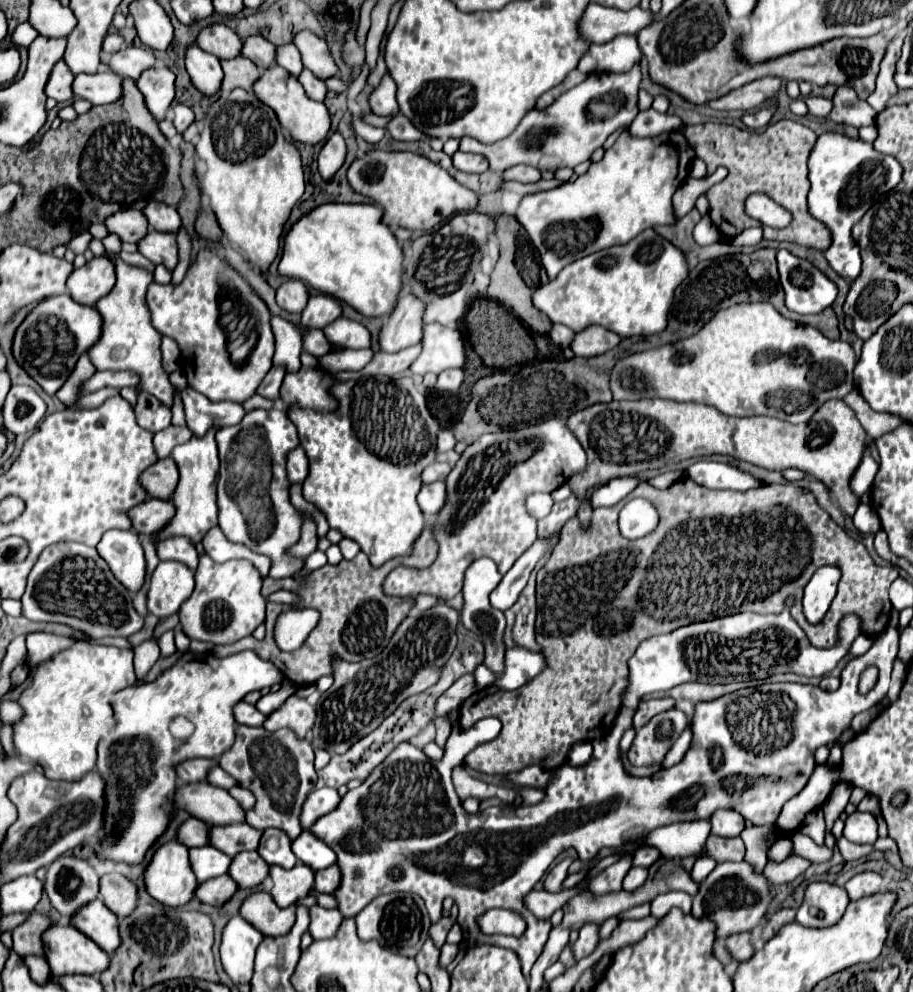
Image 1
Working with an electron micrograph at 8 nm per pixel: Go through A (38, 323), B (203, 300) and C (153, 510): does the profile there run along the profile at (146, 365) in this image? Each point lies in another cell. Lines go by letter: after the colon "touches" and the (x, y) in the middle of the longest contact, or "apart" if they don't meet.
A: touches (101, 329)
B: touches (149, 312)
C: apart

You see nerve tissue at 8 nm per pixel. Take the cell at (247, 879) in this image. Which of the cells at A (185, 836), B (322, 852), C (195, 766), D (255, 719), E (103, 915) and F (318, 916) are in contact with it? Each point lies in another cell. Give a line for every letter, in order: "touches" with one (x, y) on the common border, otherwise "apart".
A: apart
B: apart
C: apart
D: apart
E: apart
F: apart

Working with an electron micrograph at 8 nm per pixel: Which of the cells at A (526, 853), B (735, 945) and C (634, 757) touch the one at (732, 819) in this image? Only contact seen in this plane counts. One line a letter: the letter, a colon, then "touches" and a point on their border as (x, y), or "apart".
A: touches (730, 809)
B: apart
C: apart

